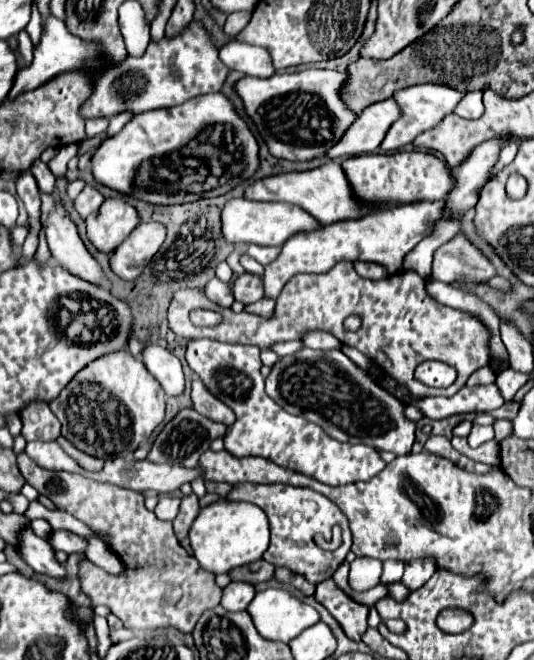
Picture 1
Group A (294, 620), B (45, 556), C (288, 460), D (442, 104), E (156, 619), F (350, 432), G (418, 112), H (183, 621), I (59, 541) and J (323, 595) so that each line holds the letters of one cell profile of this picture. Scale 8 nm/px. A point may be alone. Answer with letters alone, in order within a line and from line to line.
A
B
C
D G
E H
F
I
J

